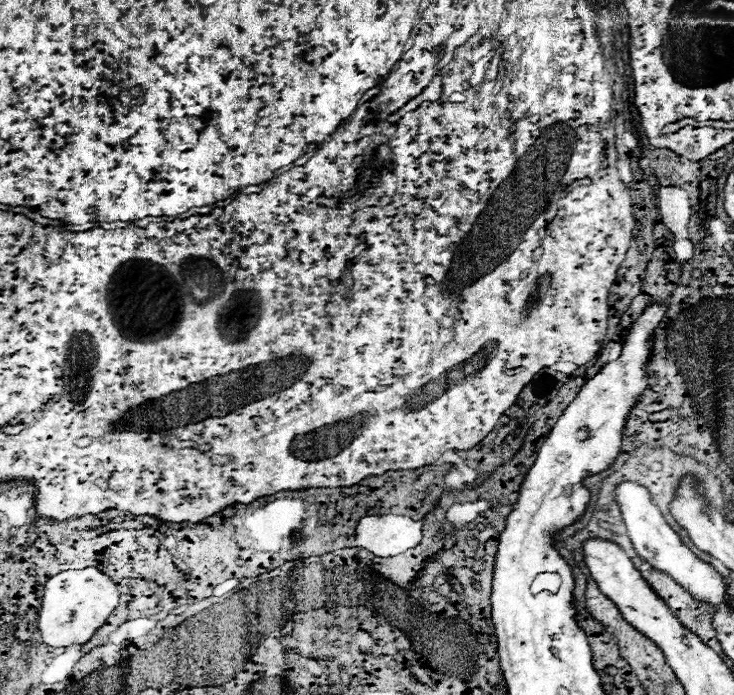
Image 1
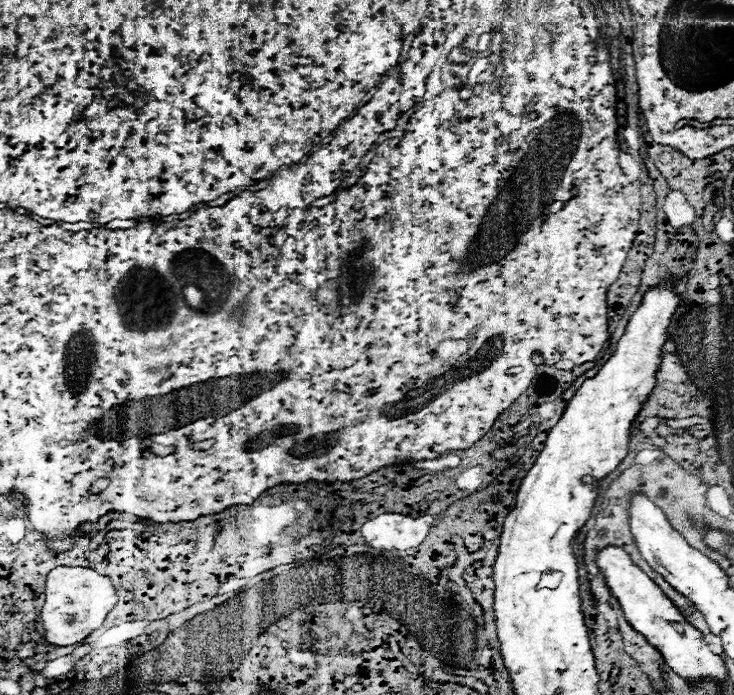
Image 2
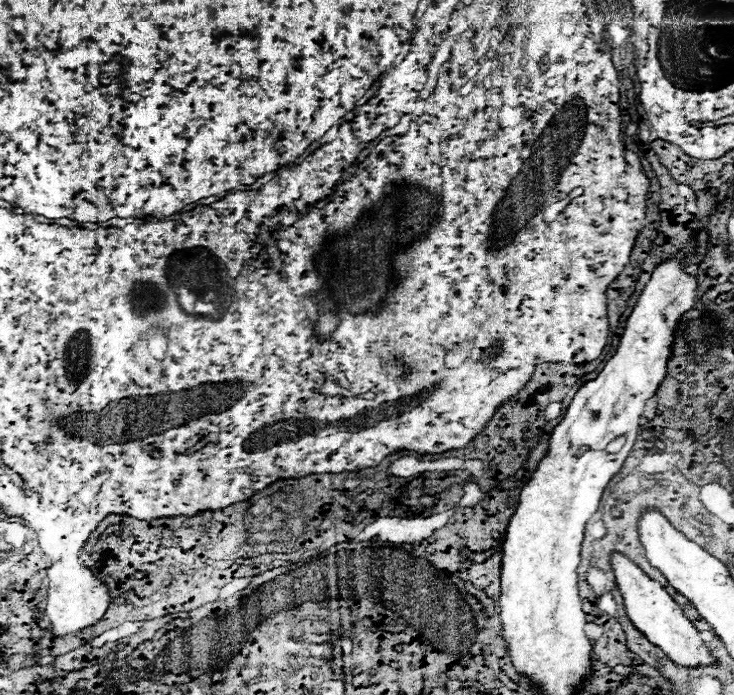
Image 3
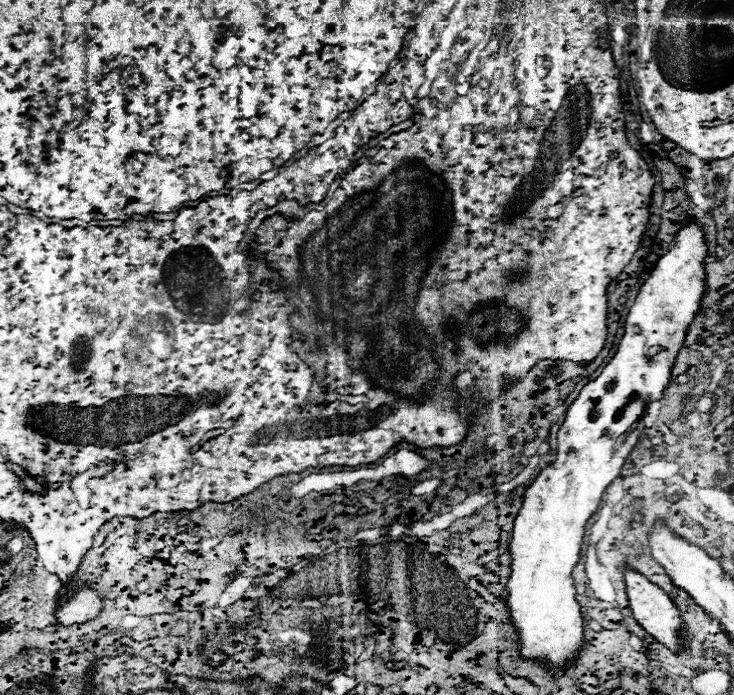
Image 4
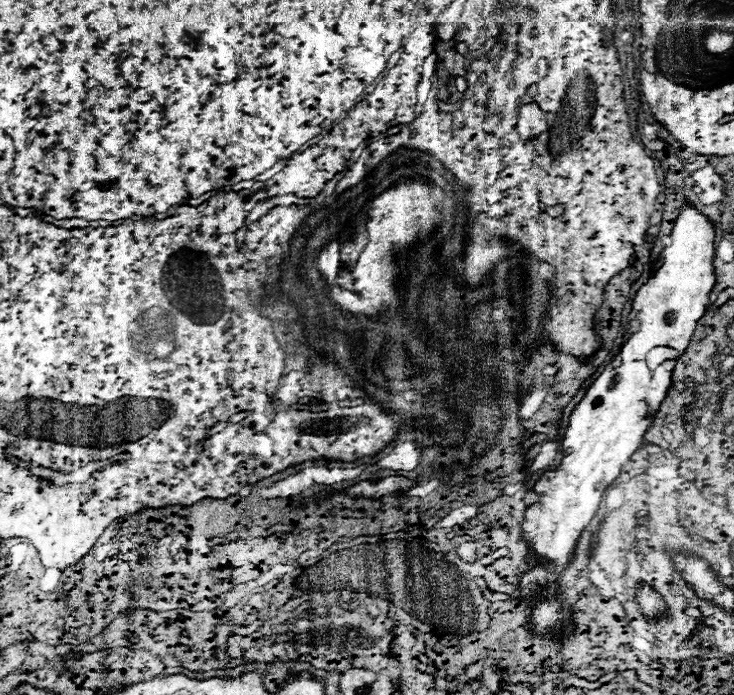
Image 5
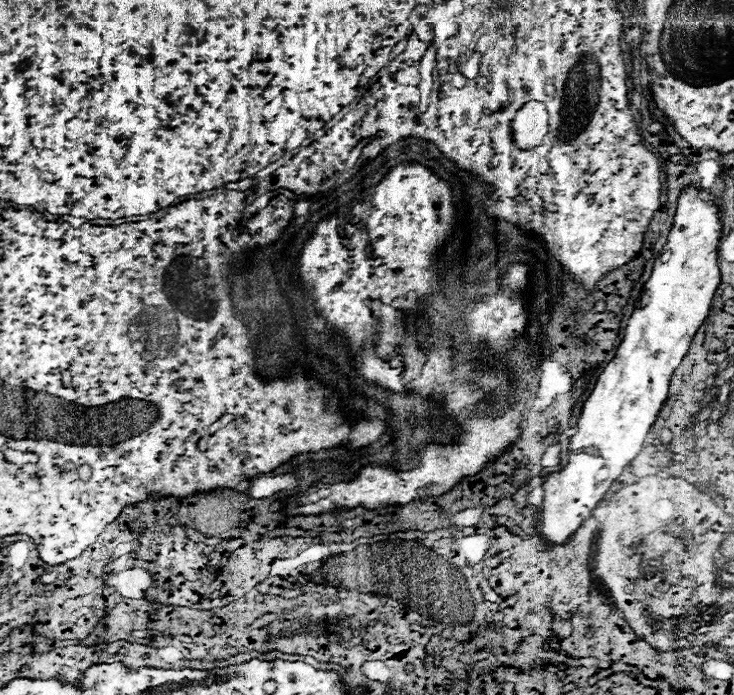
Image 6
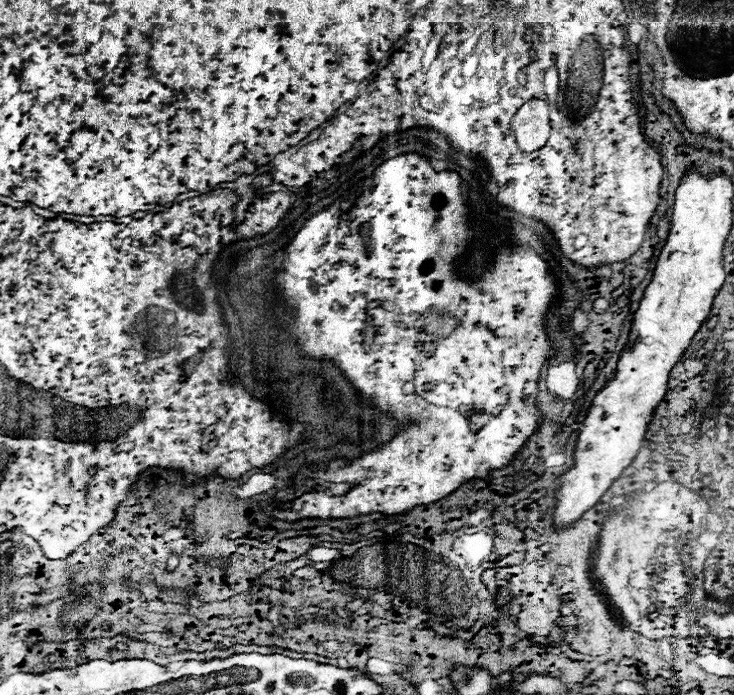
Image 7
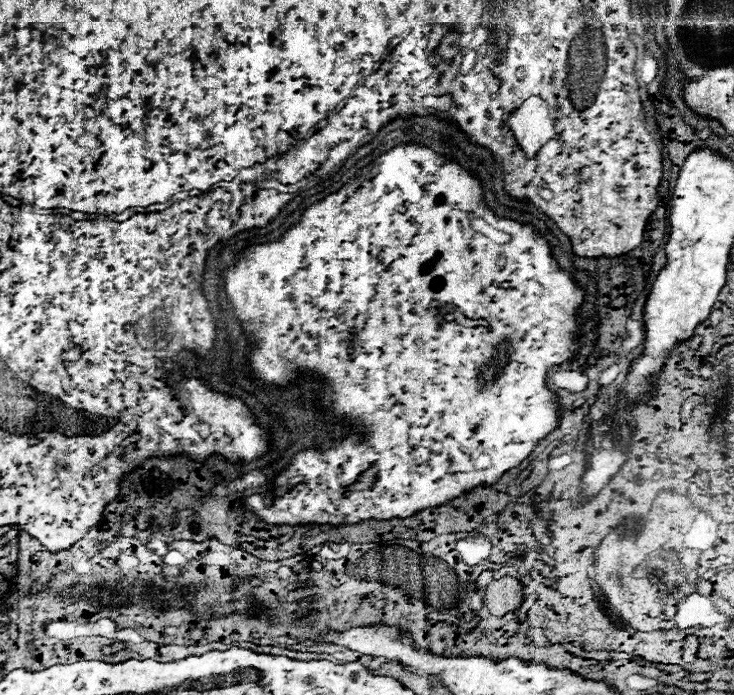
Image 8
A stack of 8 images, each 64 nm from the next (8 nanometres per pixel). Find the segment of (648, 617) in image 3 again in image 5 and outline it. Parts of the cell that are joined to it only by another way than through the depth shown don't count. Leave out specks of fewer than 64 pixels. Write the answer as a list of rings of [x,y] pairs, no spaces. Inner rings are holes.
[[[644,586],[638,592],[638,604],[642,606],[644,614],[648,614],[648,616],[662,616],[664,610],[666,610],[666,604],[664,604],[662,596],[656,594],[654,590],[650,590],[648,586]]]

